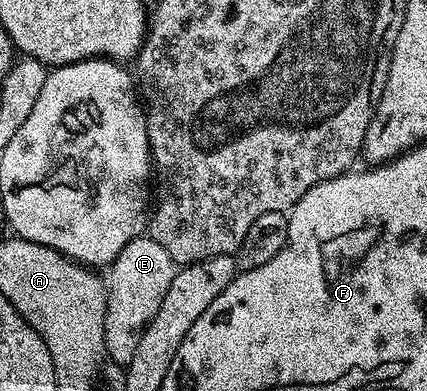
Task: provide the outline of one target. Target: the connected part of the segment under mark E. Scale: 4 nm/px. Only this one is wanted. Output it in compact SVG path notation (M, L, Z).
M149 235L128 243L109 266L109 275L106 275L105 347L107 358L119 367L128 366L132 361L140 337L160 309L175 272L176 266L168 251Z

